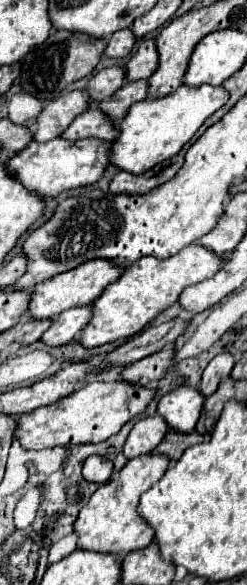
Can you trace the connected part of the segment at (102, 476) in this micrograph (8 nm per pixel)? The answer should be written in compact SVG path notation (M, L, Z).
M90 456L86 462L84 462L84 478L88 482L96 482L96 484L104 484L110 480L110 474L114 470L114 464L102 456Z

